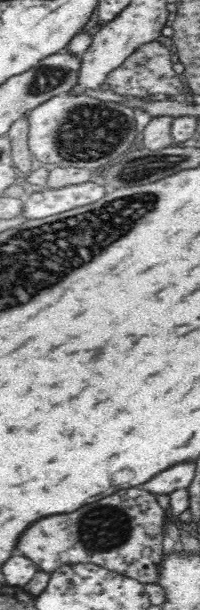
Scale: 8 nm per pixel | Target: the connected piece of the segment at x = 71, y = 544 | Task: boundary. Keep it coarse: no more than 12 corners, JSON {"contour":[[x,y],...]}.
{"contour":[[140,486],[43,518],[45,572],[91,562],[157,583],[163,508]]}

